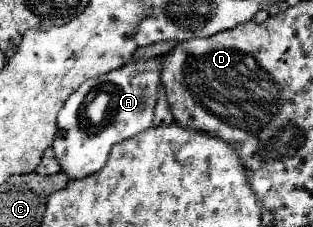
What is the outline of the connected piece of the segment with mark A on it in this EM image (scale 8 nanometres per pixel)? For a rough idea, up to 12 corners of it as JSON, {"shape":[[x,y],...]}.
{"shape":[[161,57],[89,79],[57,115],[69,179],[151,127]]}

